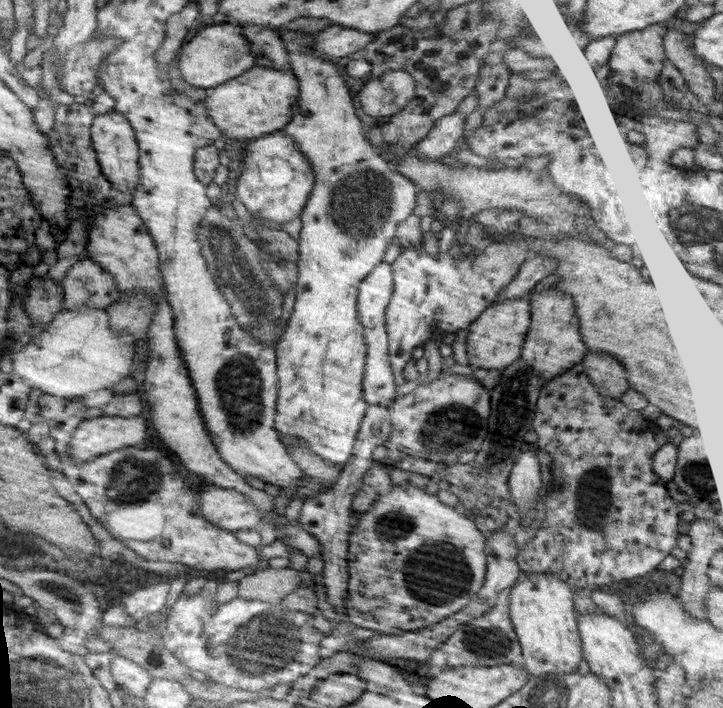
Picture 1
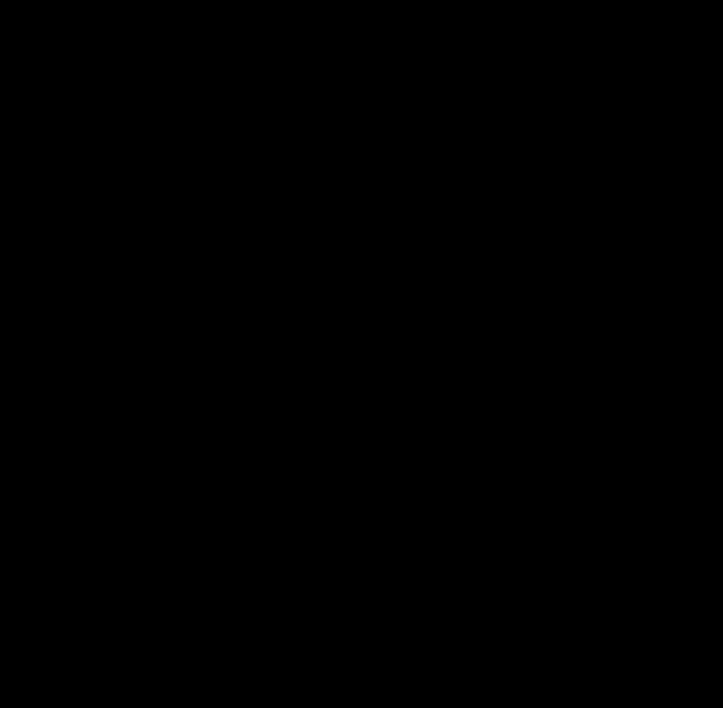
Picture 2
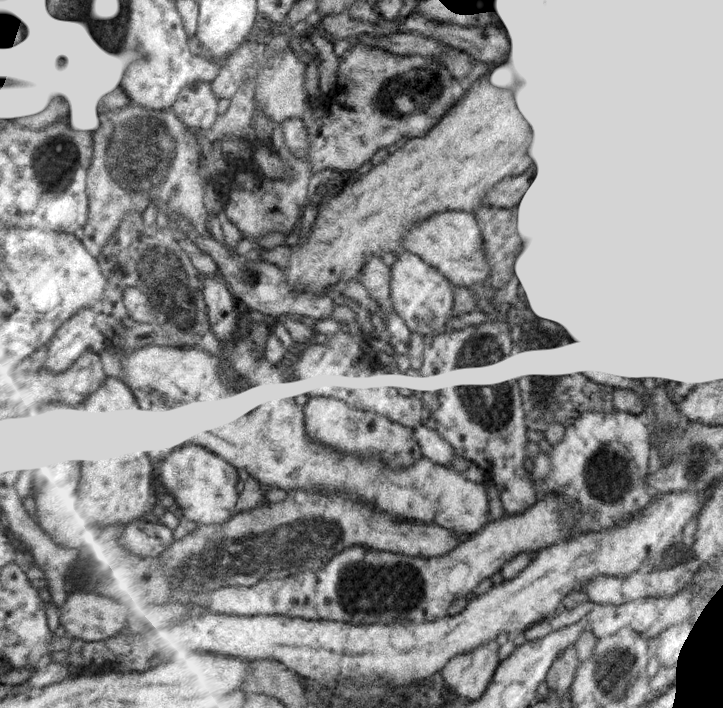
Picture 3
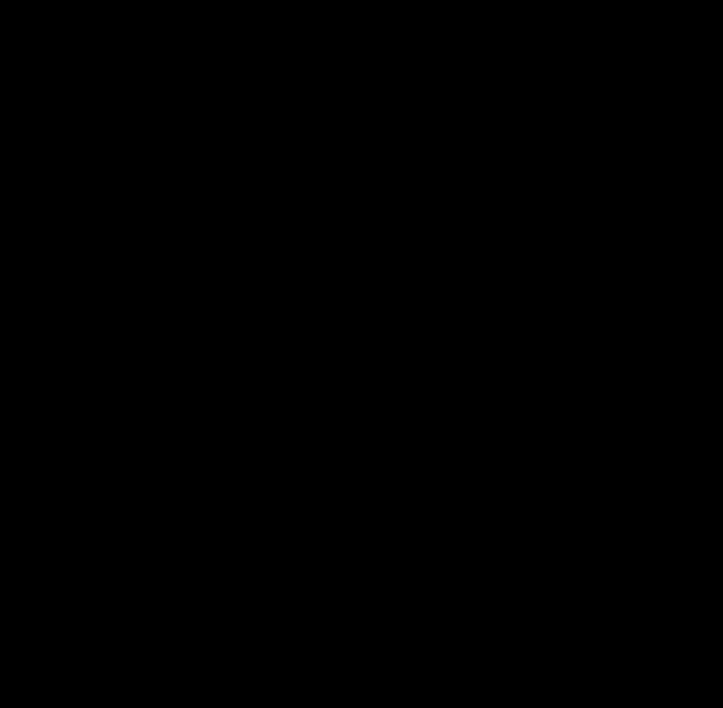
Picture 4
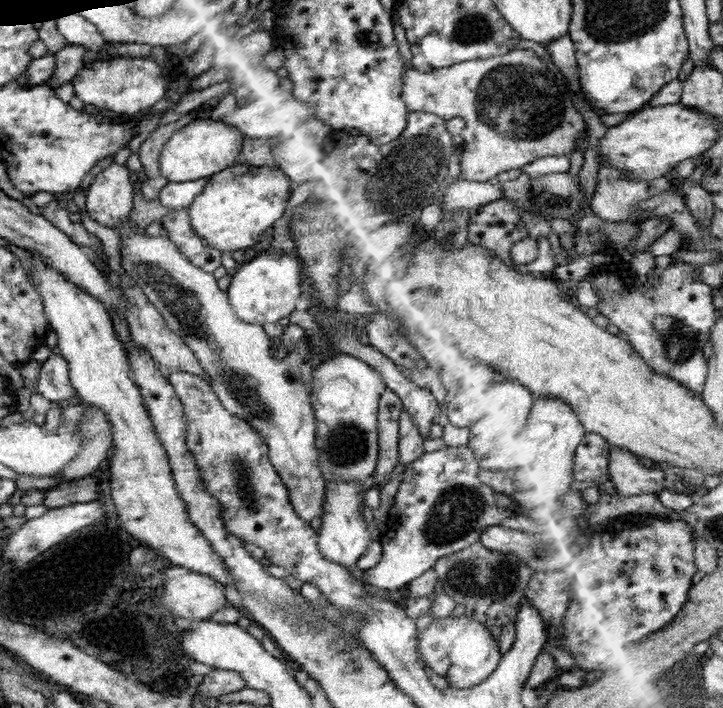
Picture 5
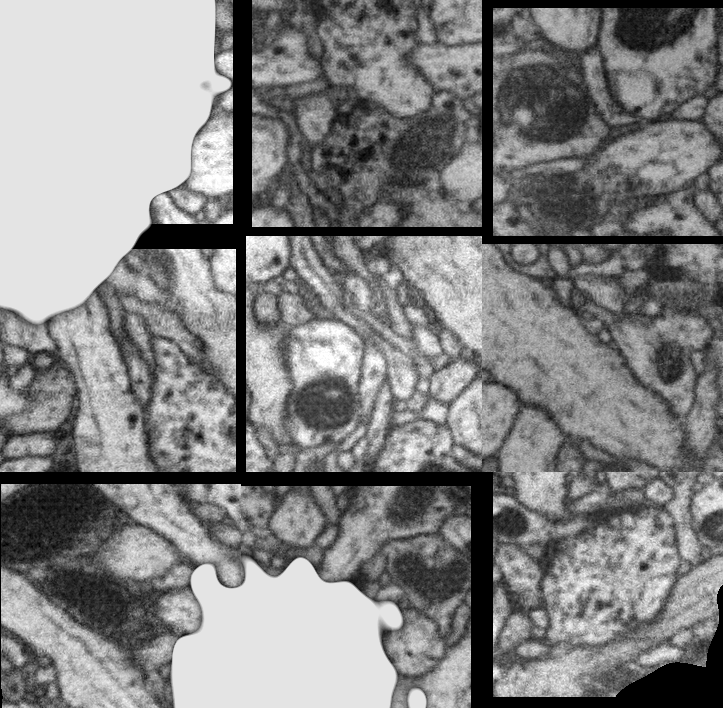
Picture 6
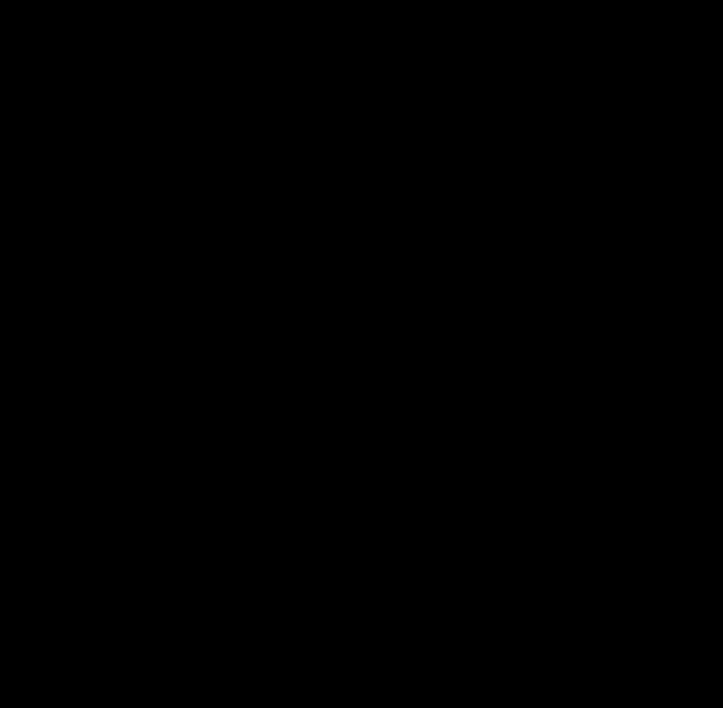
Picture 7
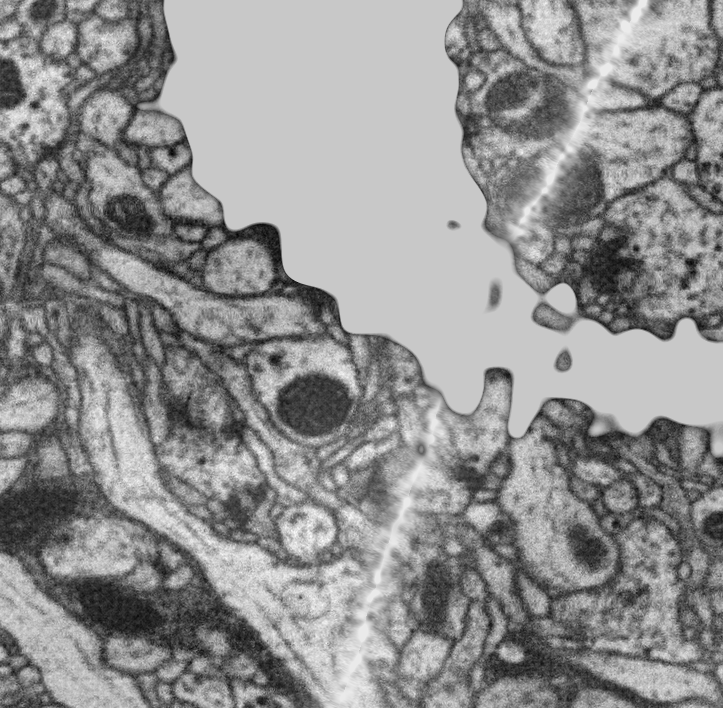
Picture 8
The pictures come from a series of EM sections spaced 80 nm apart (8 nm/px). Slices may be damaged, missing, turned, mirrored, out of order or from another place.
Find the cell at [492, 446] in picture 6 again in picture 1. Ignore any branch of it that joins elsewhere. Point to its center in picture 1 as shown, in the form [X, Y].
[494, 340]

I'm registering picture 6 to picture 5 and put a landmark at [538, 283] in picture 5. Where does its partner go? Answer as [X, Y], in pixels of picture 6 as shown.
[535, 284]

